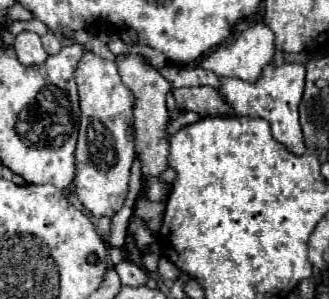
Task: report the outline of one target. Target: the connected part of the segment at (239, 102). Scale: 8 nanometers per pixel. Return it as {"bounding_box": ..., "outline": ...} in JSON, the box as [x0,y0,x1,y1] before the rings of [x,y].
{"bounding_box":[220,64,306,154],"outline":[[[268,64],[262,70],[262,78],[258,82],[244,82],[238,78],[222,78],[220,94],[234,108],[236,116],[258,116],[270,122],[272,136],[288,146],[294,154],[304,154],[306,146],[302,142],[302,128],[298,122],[298,106],[304,92],[306,68],[302,64]]]}

